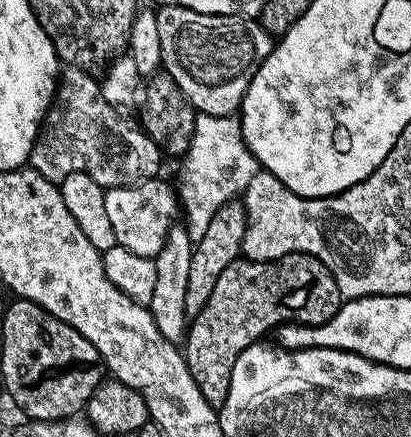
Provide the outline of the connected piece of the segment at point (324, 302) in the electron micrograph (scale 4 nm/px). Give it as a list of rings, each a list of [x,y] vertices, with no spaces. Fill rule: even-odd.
[[[290,253],[275,261],[240,259],[229,263],[185,334],[189,375],[193,375],[193,383],[205,395],[205,403],[217,411],[222,409],[229,395],[233,363],[237,363],[237,355],[243,349],[266,338],[263,336],[267,332],[270,334],[284,323],[324,324],[337,315],[344,301],[329,267],[308,253]]]

